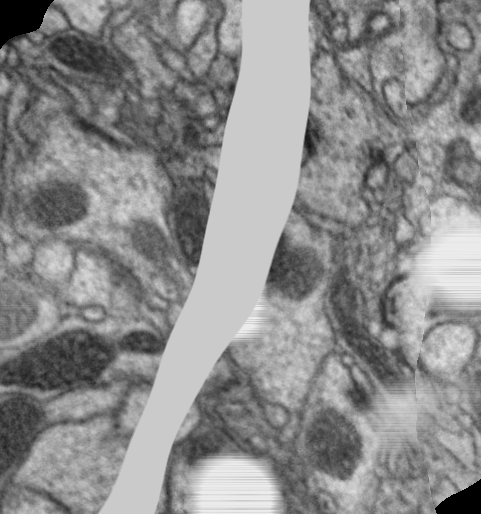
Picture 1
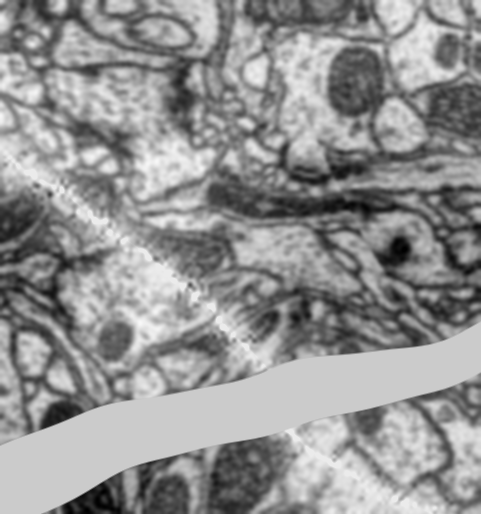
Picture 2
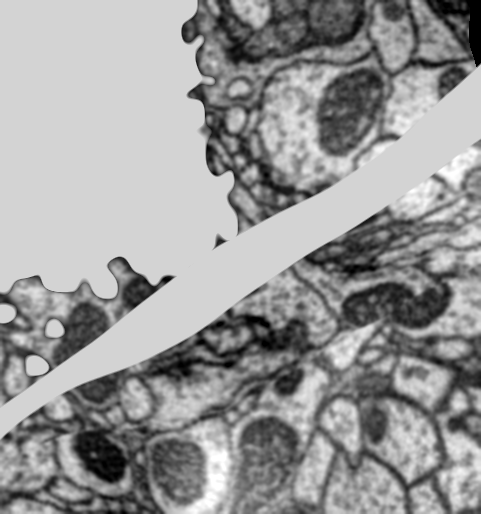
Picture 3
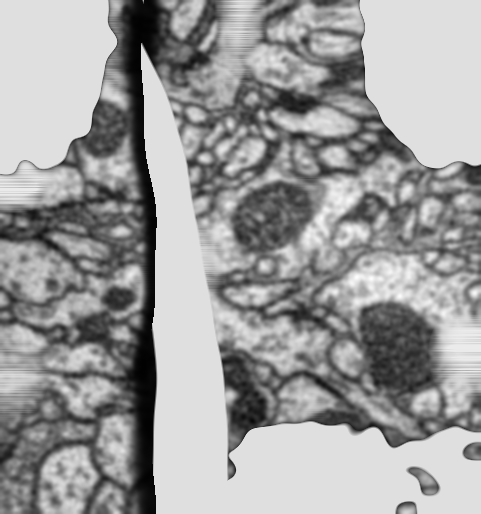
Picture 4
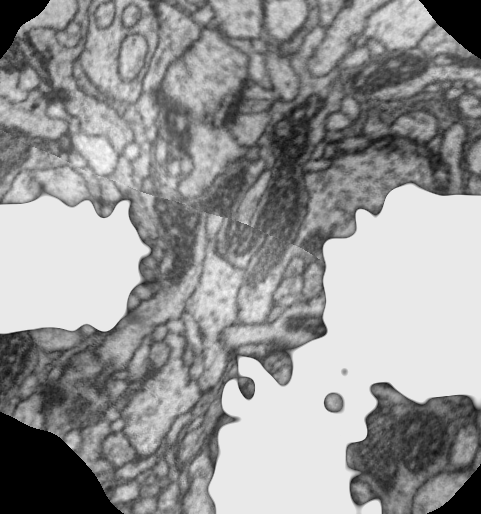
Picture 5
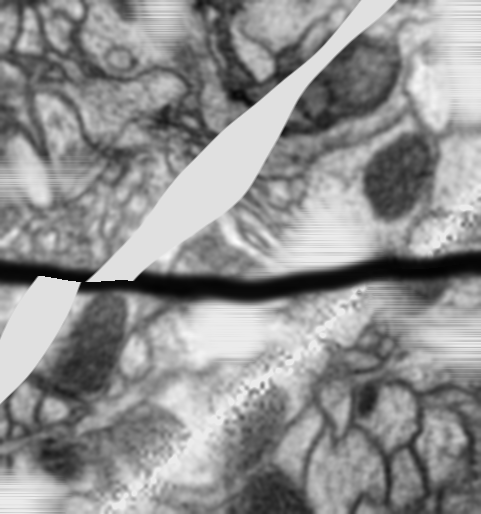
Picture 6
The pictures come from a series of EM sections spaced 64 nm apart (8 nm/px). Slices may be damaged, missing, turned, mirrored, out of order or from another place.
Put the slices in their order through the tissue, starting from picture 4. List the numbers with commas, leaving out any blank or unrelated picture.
4, 6, 3, 1, 2, 5

